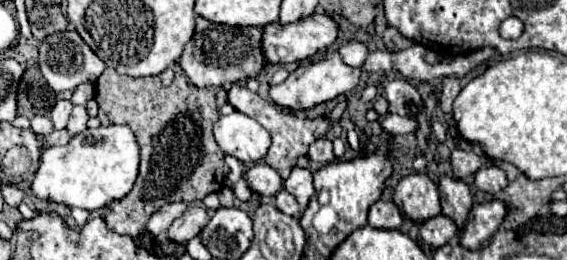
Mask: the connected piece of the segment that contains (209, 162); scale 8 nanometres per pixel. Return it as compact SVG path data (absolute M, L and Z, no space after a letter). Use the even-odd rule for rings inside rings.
M105 69L105 73L97 79L99 81L99 121L101 125L111 123L127 123L133 133L137 135L141 147L141 167L139 177L131 193L125 195L121 201L113 201L105 215L105 223L111 231L119 235L139 237L145 231L149 217L167 203L177 201L201 201L207 193L215 193L223 187L223 167L225 167L225 153L217 147L211 127L219 119L219 109L215 103L215 89L199 89L195 87L181 71L175 73L175 79L169 87L161 85L159 77L127 77L117 75L115 69Z

